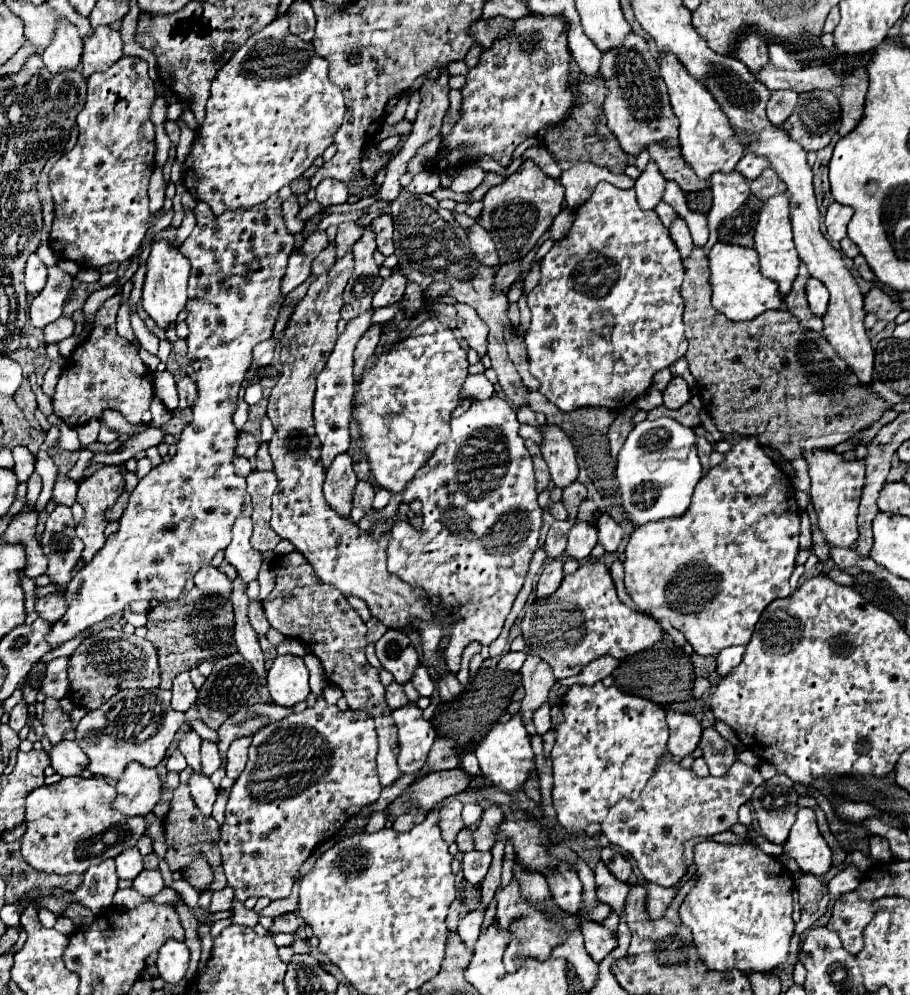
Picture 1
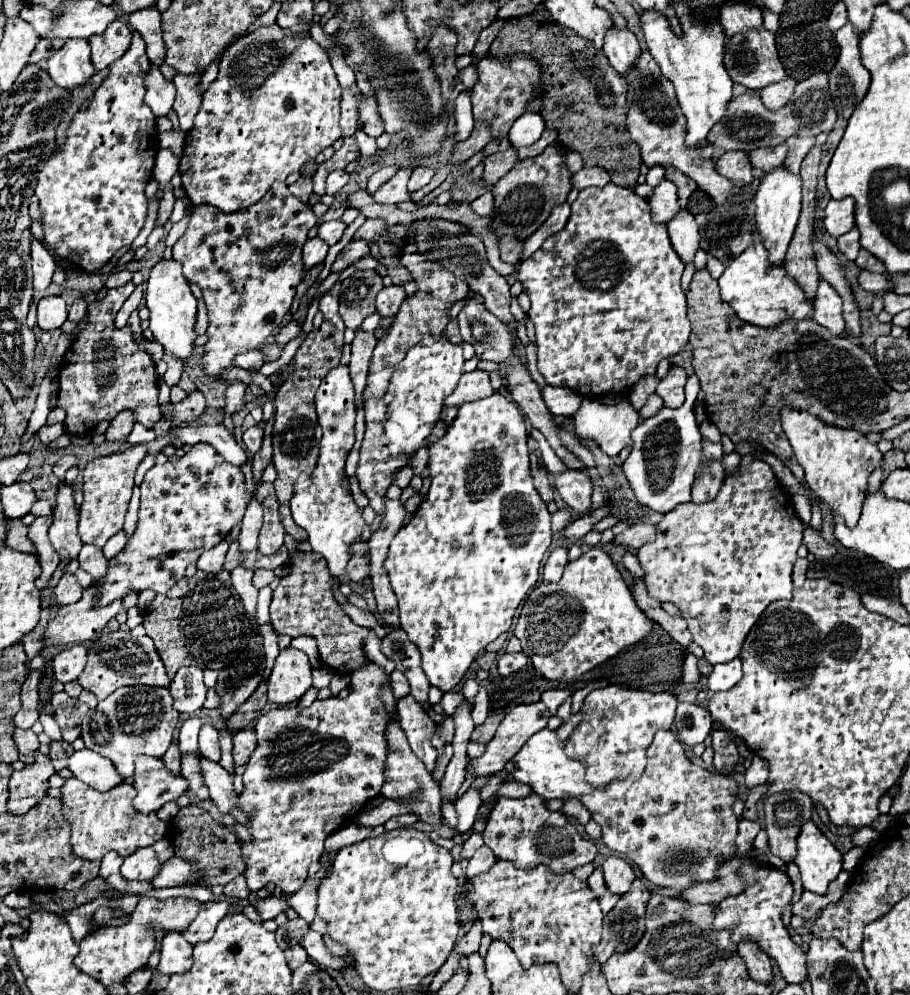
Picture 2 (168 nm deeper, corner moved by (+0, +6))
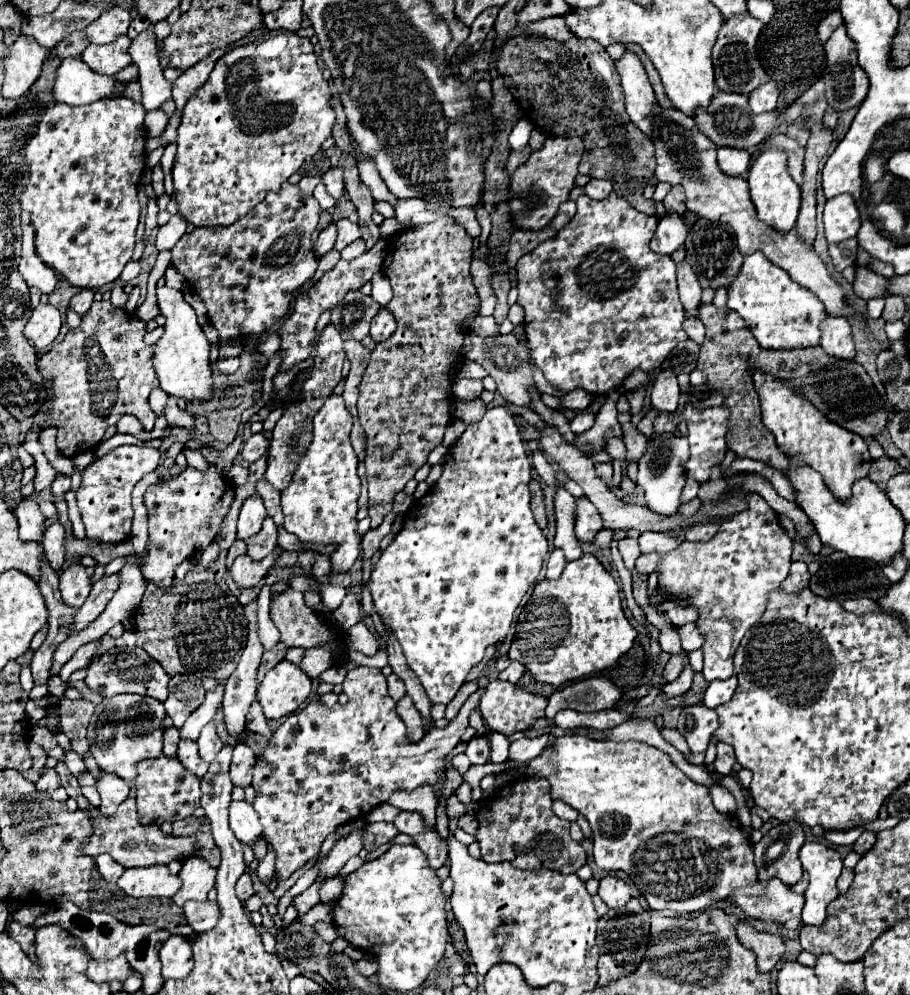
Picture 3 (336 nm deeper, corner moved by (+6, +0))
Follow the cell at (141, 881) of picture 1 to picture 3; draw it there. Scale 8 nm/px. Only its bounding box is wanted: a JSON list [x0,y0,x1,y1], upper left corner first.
[171,856,217,906]

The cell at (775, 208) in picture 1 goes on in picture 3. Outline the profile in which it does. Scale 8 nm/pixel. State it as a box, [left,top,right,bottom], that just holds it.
[747,150,801,234]

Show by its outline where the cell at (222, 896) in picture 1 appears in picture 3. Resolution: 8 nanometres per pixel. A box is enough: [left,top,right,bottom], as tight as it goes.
[235,874,253,902]

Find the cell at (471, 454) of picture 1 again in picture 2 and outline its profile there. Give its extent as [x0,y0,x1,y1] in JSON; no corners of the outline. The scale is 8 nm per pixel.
[385,394,553,692]

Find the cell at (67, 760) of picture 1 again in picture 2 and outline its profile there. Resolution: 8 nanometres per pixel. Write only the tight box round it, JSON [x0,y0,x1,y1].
[69,750,123,792]

